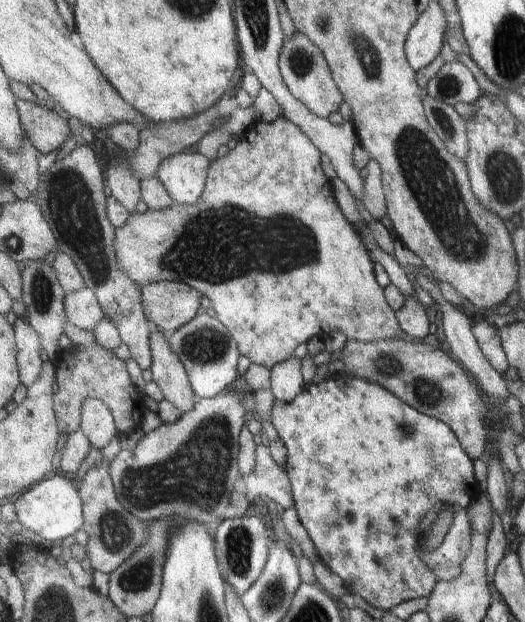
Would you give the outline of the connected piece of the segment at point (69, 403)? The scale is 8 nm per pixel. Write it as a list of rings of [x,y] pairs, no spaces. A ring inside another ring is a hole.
[[[96,343],[88,347],[71,347],[60,350],[55,366],[57,370],[57,391],[55,393],[55,412],[59,430],[68,434],[82,428],[83,404],[91,398],[100,399],[113,412],[120,434],[124,436],[139,430],[144,410],[148,410],[144,394],[137,387],[127,362],[123,362],[110,349]]]

